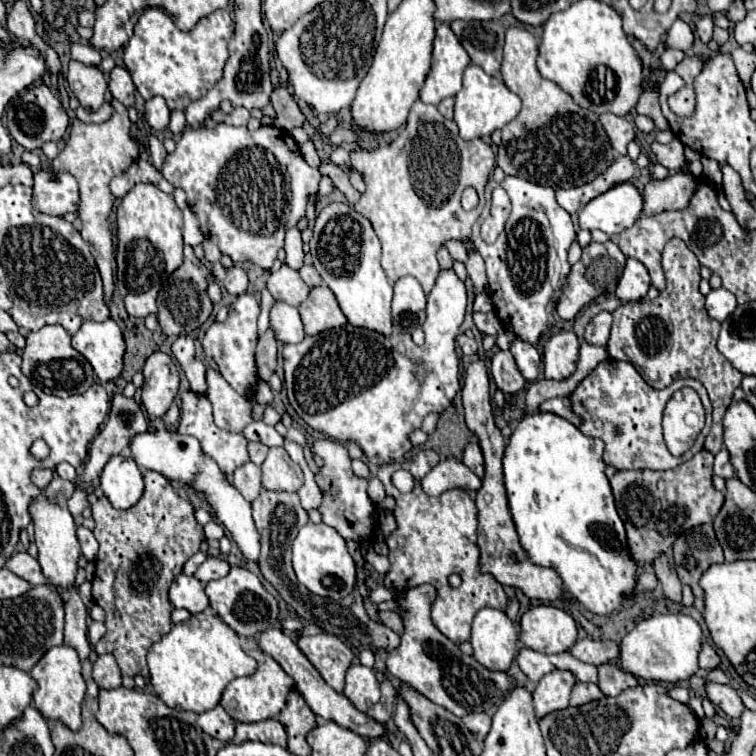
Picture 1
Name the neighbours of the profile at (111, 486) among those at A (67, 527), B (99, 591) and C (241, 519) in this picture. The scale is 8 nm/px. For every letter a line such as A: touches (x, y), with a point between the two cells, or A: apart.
A: apart
B: touches (131, 505)
C: touches (135, 461)

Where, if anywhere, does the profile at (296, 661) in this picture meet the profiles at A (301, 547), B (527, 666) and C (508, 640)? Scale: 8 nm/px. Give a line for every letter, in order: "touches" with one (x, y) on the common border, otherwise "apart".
A: apart
B: apart
C: apart

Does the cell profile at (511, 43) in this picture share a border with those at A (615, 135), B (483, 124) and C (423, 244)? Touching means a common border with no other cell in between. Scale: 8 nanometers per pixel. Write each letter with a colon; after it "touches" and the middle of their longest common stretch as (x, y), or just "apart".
A: touches (607, 135)
B: touches (512, 93)
C: touches (495, 156)

